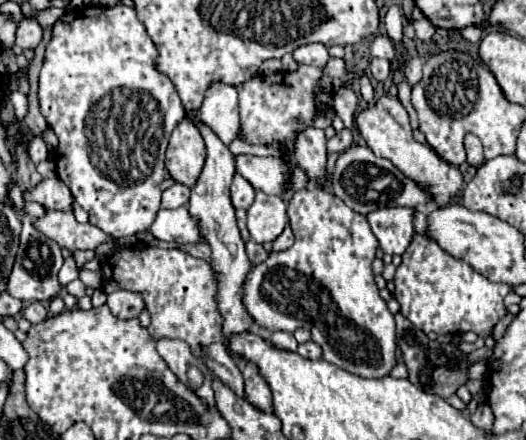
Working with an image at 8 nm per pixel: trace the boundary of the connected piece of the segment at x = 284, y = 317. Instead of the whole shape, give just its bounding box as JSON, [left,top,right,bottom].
[242,187,396,379]

